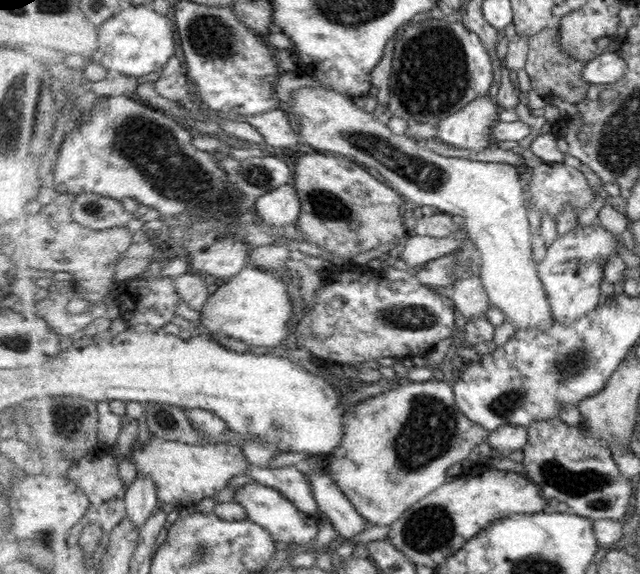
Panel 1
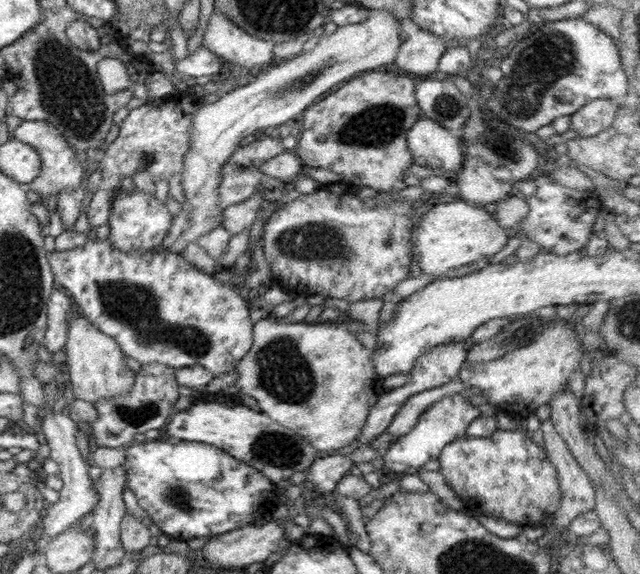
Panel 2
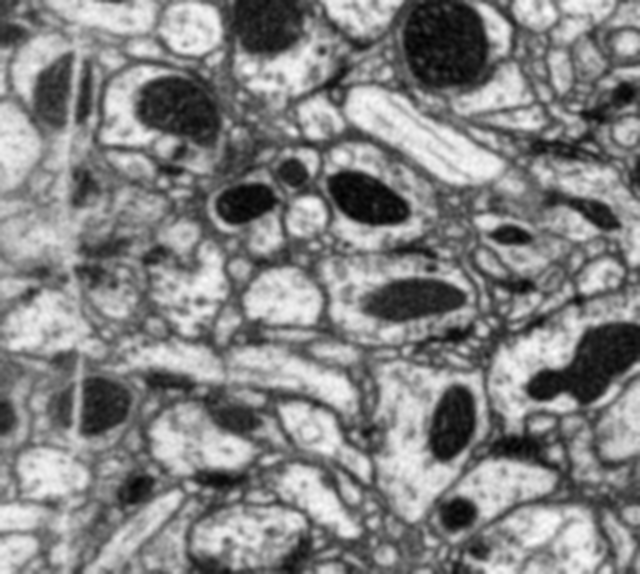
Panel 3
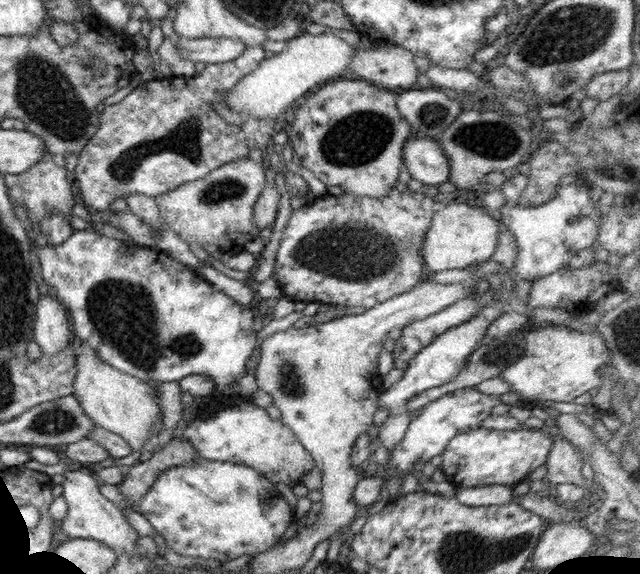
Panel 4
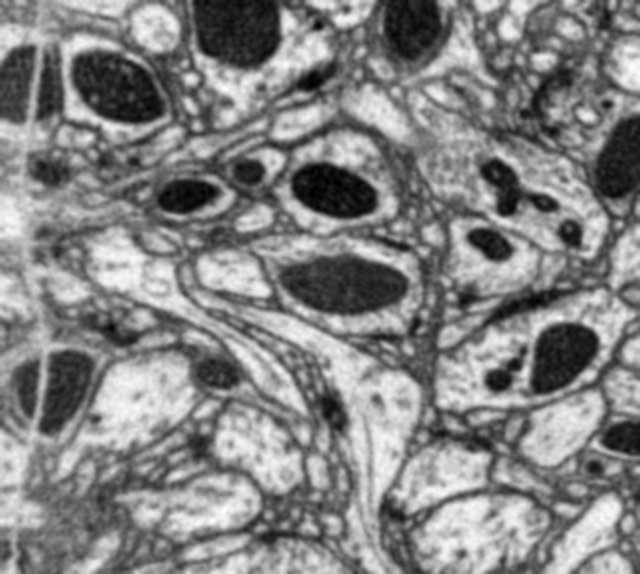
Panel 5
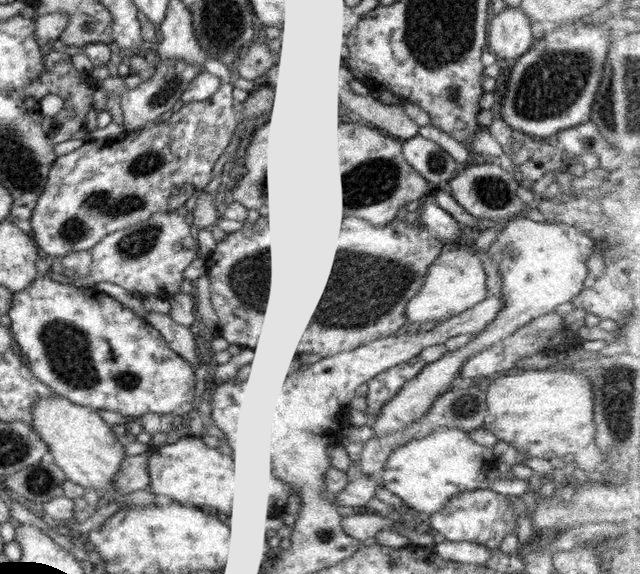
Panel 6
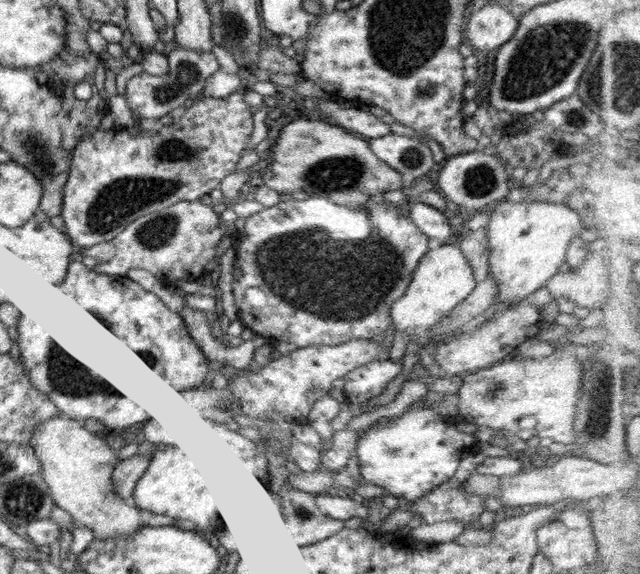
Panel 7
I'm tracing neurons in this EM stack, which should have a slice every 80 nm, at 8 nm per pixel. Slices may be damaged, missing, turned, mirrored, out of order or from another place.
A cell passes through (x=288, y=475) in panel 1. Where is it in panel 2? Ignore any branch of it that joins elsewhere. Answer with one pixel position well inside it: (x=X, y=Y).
(x=408, y=418)

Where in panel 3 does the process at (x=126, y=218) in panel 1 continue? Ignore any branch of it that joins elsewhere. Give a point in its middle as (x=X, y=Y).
(x=133, y=163)

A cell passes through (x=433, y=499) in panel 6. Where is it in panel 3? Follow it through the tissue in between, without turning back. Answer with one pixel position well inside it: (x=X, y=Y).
(x=300, y=485)

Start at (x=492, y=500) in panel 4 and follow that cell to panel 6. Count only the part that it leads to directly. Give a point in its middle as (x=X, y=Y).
(x=461, y=552)

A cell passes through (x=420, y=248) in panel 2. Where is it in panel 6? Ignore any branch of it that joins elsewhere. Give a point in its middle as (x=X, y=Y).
(x=454, y=283)

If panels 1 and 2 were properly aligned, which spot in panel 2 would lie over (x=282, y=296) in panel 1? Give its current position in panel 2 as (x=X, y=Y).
(x=418, y=228)

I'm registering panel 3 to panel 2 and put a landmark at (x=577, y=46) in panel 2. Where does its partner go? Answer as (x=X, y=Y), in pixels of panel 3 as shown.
(x=152, y=93)

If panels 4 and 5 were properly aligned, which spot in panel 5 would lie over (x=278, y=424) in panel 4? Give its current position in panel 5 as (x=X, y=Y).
(x=414, y=462)

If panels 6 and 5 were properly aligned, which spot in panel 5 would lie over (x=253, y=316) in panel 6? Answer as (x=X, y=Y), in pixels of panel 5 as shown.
(x=378, y=311)

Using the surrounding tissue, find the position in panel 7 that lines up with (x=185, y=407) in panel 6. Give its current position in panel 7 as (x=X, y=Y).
(x=198, y=387)

